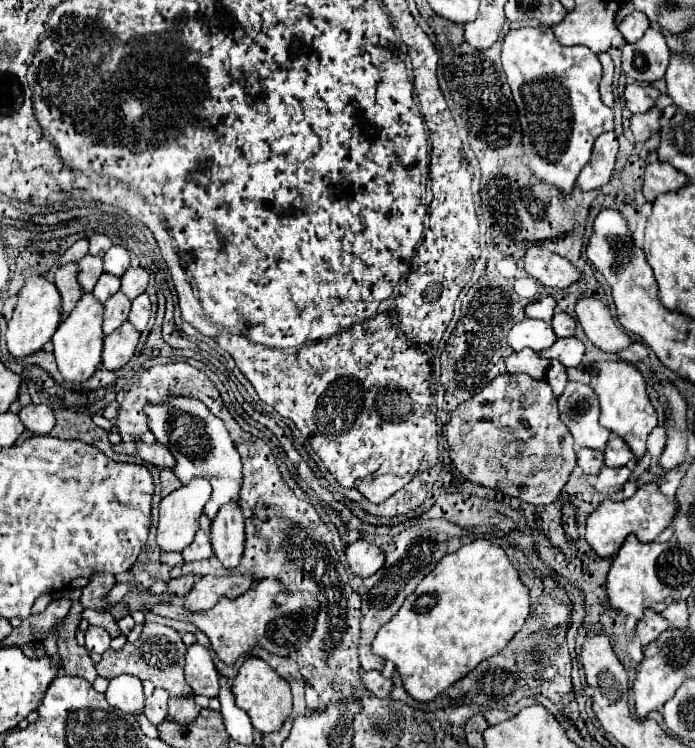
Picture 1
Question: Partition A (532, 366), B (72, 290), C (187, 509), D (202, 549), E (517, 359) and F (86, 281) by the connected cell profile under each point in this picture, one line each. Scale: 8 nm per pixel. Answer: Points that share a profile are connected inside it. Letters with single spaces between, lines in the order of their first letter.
A E
B
C
D
F

